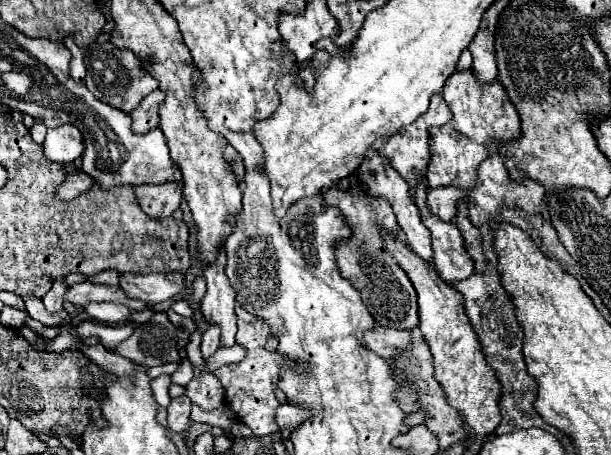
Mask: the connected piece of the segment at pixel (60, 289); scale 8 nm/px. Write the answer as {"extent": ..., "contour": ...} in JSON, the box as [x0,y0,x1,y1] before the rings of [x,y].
{"extent":[43,278,69,314],"contour":[[[57,278],[49,290],[49,294],[43,298],[43,304],[45,308],[49,310],[49,314],[55,314],[55,312],[61,312],[63,310],[63,298],[65,294],[69,292],[69,284],[65,284],[65,278]]]}

